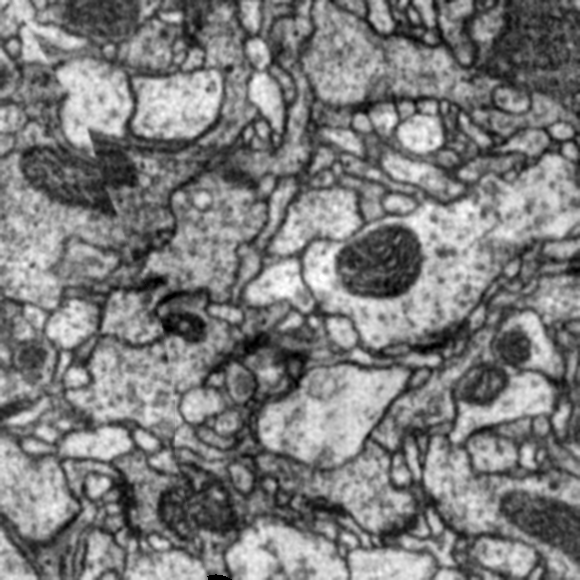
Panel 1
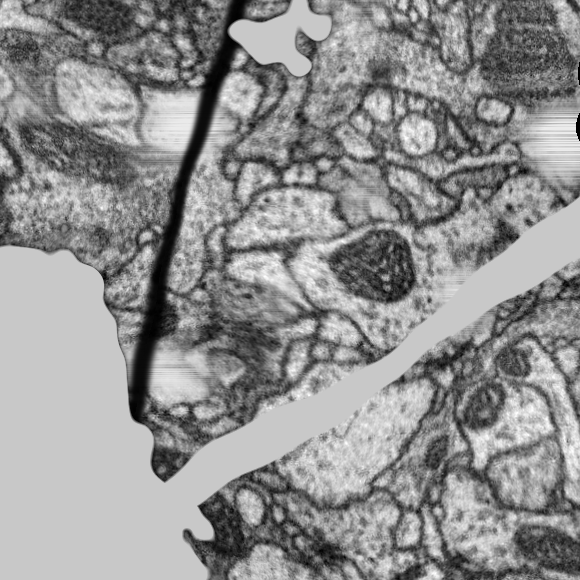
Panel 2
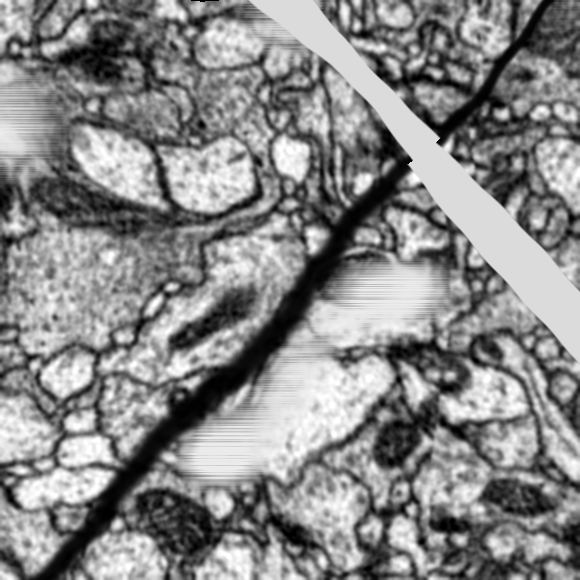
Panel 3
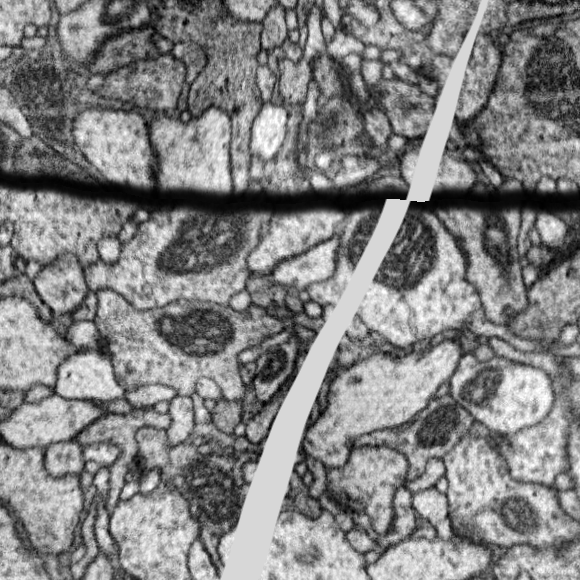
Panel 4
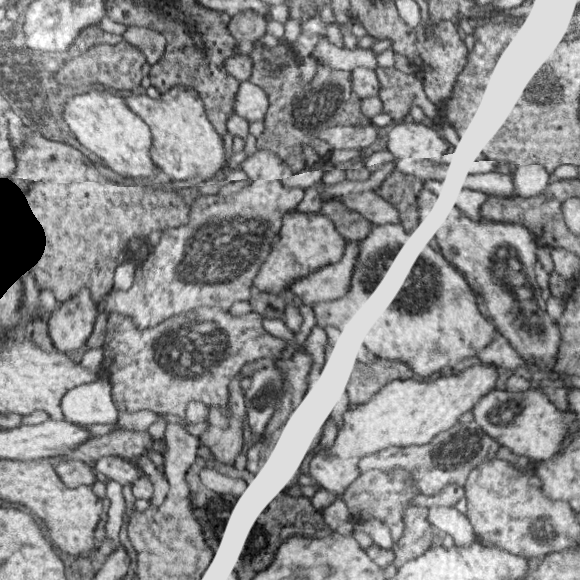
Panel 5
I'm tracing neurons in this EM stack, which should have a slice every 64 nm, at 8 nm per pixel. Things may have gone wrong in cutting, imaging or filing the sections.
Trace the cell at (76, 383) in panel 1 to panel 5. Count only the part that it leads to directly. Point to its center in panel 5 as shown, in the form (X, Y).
(93, 359)

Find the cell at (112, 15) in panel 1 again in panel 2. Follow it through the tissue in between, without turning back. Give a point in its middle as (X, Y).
(84, 12)

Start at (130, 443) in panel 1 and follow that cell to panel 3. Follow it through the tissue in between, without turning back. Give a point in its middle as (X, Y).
(74, 487)

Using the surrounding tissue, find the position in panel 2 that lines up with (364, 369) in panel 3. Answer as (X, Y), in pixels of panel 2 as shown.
(418, 388)

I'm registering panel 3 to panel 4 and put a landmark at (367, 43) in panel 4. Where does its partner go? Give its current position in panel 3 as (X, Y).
(403, 45)

